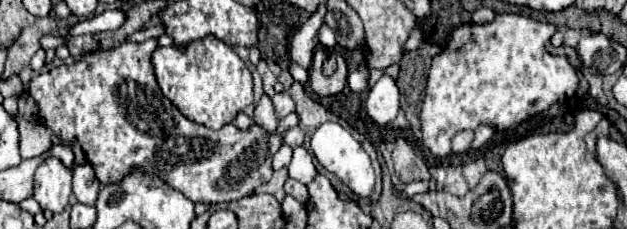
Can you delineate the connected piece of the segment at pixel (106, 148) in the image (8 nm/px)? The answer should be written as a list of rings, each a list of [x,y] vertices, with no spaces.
[[[149,39],[145,43],[121,43],[119,47],[113,49],[83,55],[77,63],[71,65],[63,63],[51,71],[37,73],[29,81],[29,95],[35,99],[39,107],[41,123],[47,129],[51,129],[61,139],[63,145],[73,147],[73,141],[81,145],[101,185],[117,183],[123,177],[127,177],[131,169],[137,167],[143,169],[143,173],[147,175],[163,177],[167,185],[187,195],[193,203],[229,203],[239,197],[251,195],[259,185],[271,179],[273,173],[271,159],[283,143],[283,133],[299,123],[297,113],[289,113],[283,121],[279,121],[279,131],[275,135],[263,131],[259,125],[251,127],[249,131],[239,131],[235,125],[229,123],[223,129],[213,131],[205,125],[191,123],[179,111],[177,117],[173,117],[173,103],[169,103],[163,97],[155,81],[151,63],[151,53],[155,49],[157,49],[155,39]]]

